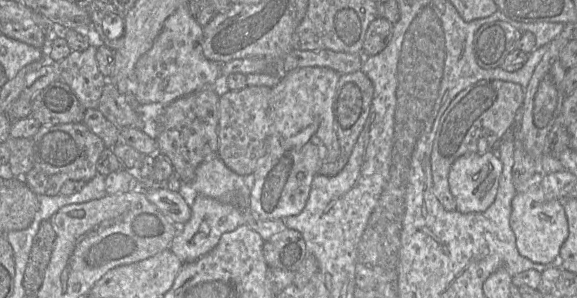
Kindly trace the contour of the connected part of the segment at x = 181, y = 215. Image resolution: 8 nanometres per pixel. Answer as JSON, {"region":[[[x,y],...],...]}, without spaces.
{"region":[[[168,189],[145,191],[147,199],[174,224],[185,224],[191,217],[191,206],[178,192]]]}

